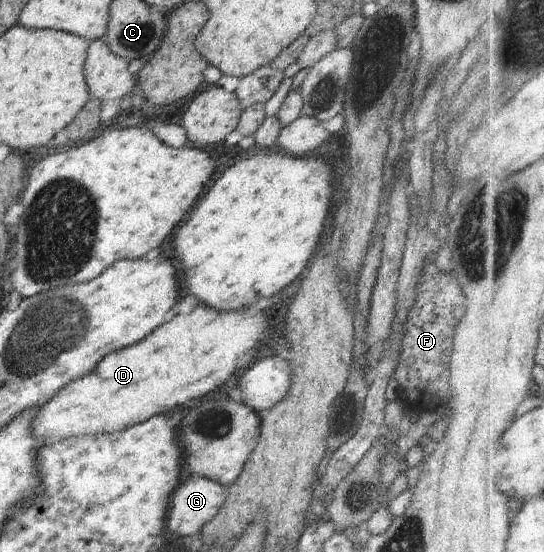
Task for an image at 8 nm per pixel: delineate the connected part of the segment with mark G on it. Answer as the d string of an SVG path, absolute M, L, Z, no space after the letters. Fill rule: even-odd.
M191 473L191 477L173 491L167 527L177 535L195 535L203 523L213 519L225 497L227 489L221 483Z

